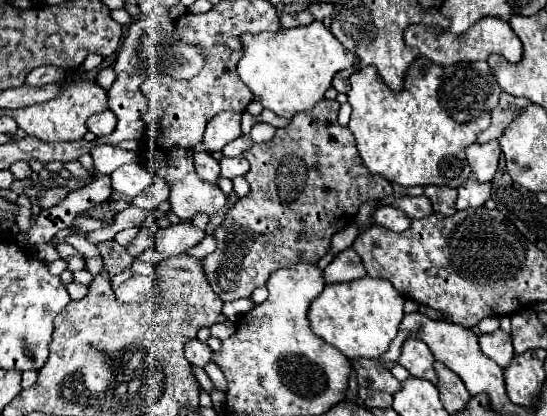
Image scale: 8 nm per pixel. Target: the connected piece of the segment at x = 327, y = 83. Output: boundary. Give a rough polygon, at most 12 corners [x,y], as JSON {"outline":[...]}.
{"outline":[[321,22],[245,34],[237,66],[287,120],[357,62]]}

